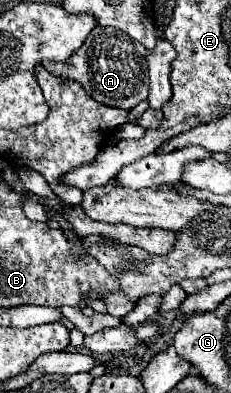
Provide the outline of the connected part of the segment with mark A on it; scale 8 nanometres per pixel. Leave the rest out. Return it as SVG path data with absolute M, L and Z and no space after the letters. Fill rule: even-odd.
M97 25L67 63L45 63L45 69L55 77L79 81L83 89L99 103L129 111L147 99L149 85L145 81L145 57L147 49L139 41L123 35L123 31Z

